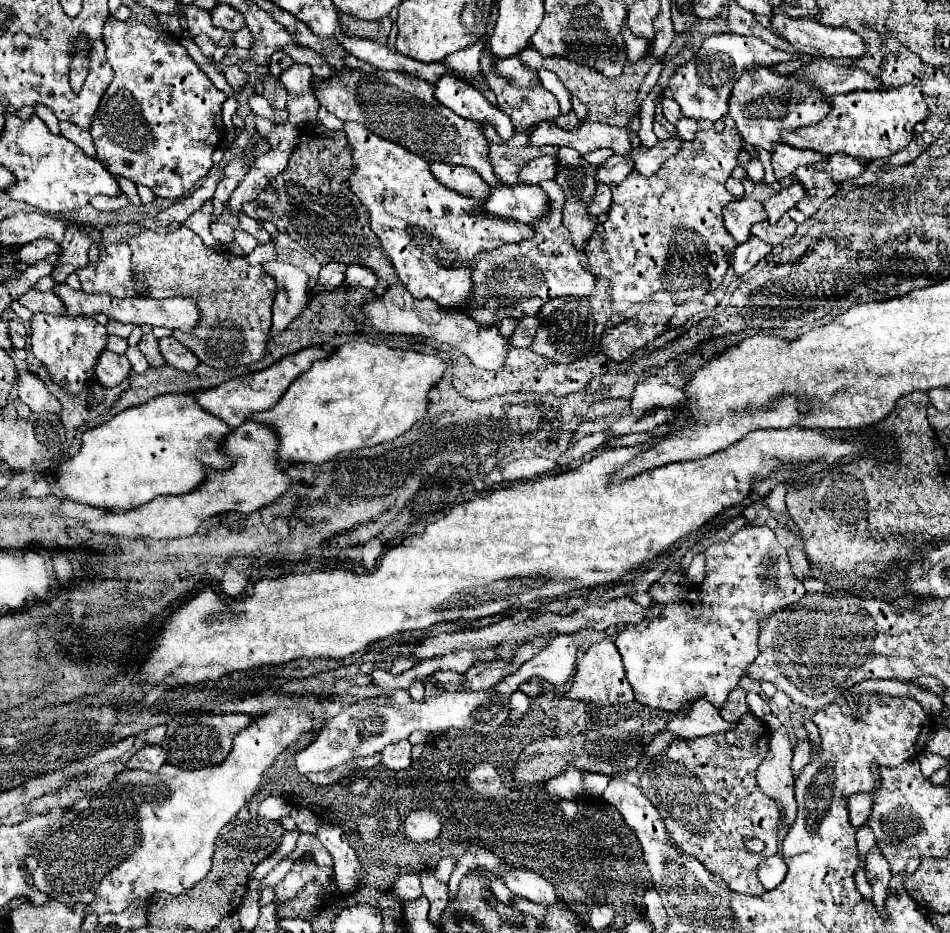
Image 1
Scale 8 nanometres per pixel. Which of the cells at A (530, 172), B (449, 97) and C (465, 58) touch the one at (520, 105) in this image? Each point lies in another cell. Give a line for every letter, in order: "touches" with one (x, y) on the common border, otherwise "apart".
A: apart
B: touches (507, 116)
C: touches (479, 61)

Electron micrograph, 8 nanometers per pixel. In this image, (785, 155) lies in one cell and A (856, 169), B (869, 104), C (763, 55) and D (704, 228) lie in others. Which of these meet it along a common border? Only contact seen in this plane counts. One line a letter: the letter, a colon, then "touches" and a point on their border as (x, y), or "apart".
A: touches (821, 161)
B: touches (806, 149)
C: apart
D: apart

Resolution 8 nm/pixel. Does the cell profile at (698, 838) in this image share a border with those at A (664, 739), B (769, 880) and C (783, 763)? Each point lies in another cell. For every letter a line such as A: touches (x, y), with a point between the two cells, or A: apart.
A: touches (663, 749)
B: touches (757, 869)
C: touches (757, 769)

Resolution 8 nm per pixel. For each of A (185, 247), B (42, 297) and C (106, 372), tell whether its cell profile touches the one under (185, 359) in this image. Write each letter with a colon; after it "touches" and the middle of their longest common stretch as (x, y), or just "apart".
A: touches (186, 347)
B: apart
C: apart

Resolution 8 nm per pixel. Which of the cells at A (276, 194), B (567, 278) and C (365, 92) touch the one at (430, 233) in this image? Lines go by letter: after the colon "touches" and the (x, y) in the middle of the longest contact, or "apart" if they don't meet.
A: touches (352, 161)
B: touches (474, 268)
C: touches (388, 140)

